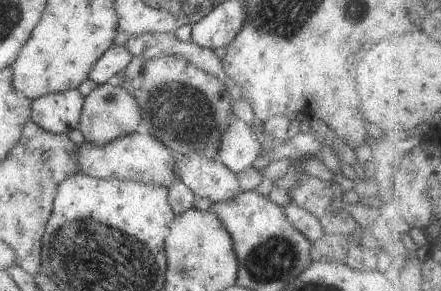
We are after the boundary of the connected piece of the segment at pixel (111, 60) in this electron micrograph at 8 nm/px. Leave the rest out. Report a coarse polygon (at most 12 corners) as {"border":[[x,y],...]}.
{"border":[[111,45],[88,78],[106,83],[133,58],[125,45]]}

